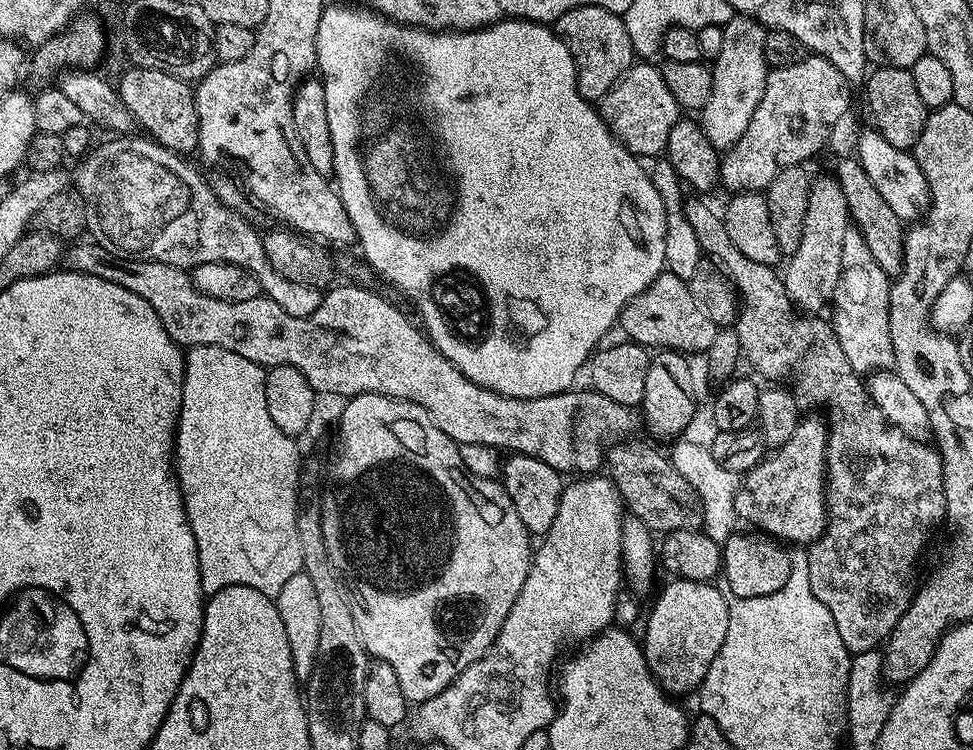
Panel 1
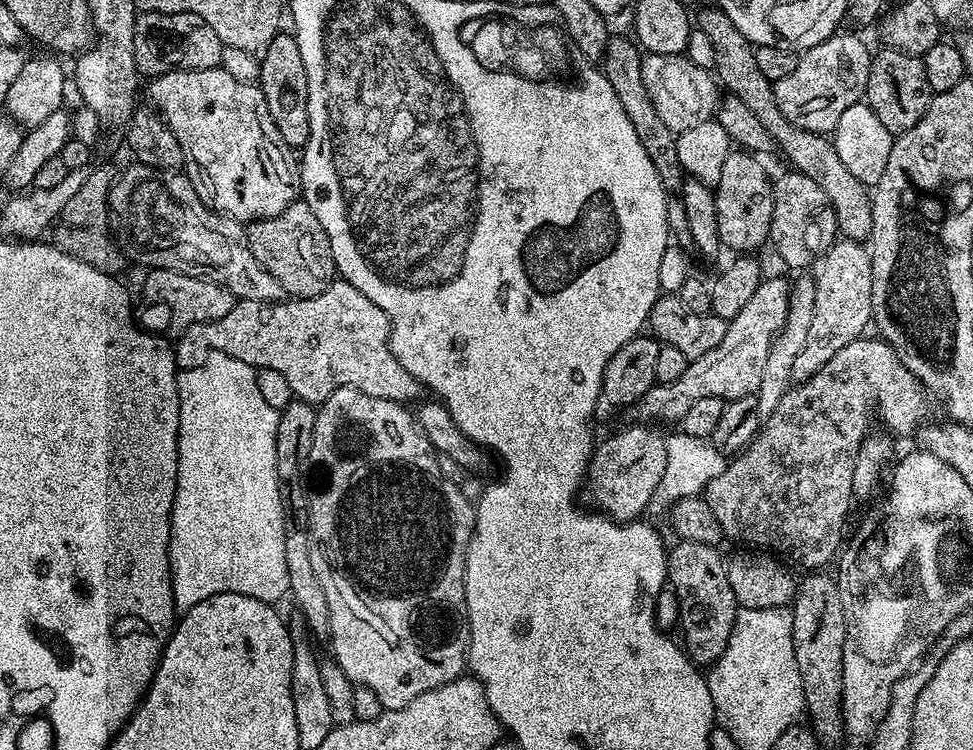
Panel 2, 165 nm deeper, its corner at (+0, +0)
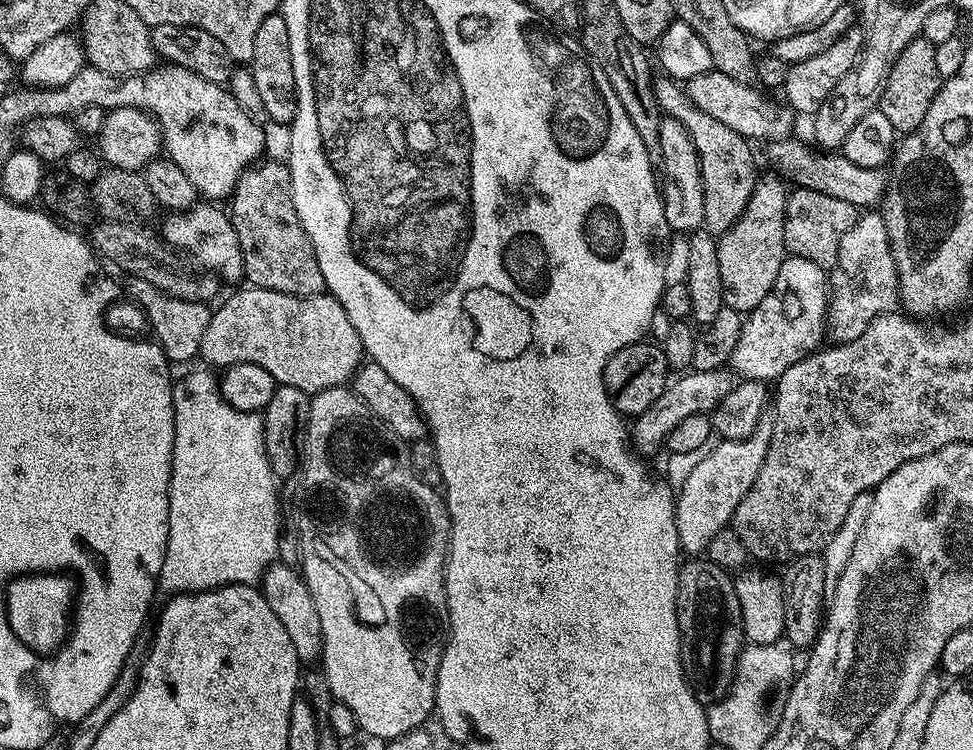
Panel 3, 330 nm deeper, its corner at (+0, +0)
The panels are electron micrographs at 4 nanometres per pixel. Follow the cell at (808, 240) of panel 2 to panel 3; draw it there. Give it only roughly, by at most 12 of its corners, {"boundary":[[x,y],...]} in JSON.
{"boundary":[[793,187],[784,246],[831,270],[858,210]]}

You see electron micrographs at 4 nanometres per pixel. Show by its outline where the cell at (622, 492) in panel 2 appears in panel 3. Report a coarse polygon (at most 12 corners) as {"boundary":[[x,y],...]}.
{"boundary":[[727,367],[688,370],[631,421],[645,457],[665,447],[690,414],[711,413],[730,394]]}

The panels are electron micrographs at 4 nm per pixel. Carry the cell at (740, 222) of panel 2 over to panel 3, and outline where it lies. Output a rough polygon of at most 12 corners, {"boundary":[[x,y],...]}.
{"boundary":[[671,76],[652,89],[698,150],[704,228],[728,232],[754,194],[753,145],[690,102]]}

